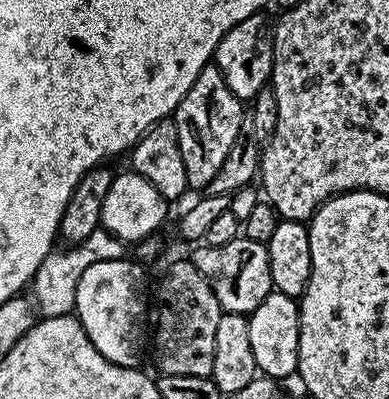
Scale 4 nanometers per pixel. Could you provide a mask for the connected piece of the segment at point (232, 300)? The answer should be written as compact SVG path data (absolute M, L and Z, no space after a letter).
M243 237L230 241L227 245L200 245L190 262L206 277L210 289L214 289L214 297L218 297L221 312L229 315L249 316L262 301L273 291L270 277L270 257L265 244L250 241Z

